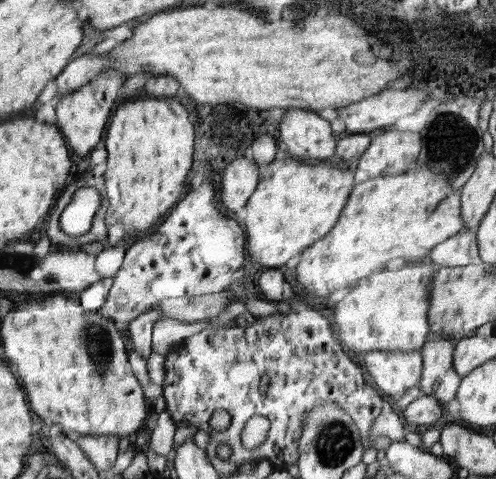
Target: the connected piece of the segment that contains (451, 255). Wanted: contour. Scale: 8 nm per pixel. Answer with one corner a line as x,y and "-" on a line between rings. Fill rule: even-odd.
463,228
430,250
429,260
437,267
467,266
480,261
476,233

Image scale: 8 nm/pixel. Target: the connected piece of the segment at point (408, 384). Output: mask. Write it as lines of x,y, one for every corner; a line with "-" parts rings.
371,351
363,355
361,366
367,368
371,386
382,396
400,396
420,382
422,355
411,352

